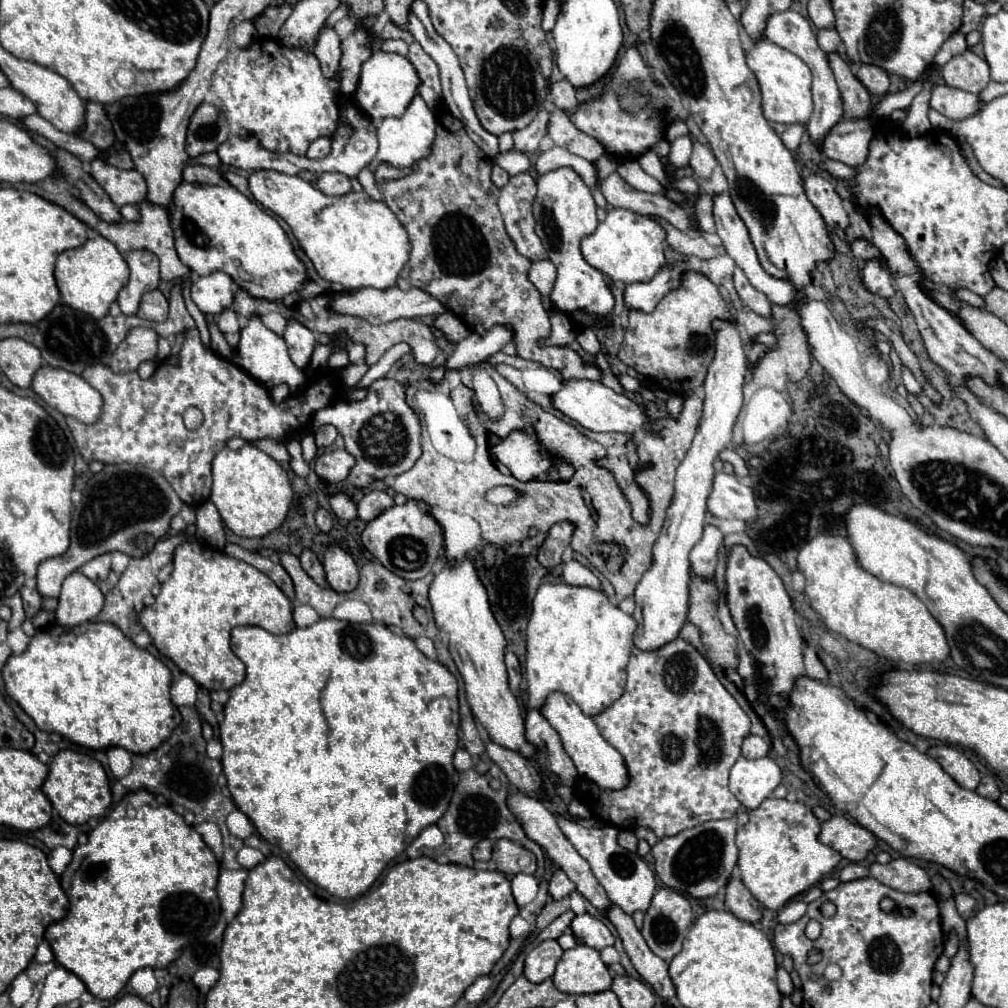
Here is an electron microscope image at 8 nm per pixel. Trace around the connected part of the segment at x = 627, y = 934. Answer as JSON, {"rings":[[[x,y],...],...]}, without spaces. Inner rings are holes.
{"rings":[[[612,904],[610,910],[606,910],[608,920],[614,924],[618,930],[624,950],[630,956],[634,968],[640,972],[640,976],[654,988],[654,992],[666,1002],[668,998],[674,998],[676,988],[668,976],[668,964],[658,958],[644,942],[640,930],[636,928],[634,920],[630,914],[626,914],[620,906]]]}

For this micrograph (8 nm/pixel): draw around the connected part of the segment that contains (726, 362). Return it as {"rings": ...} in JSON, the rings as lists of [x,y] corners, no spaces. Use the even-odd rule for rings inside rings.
{"rings":[[[716,320],[716,358],[708,368],[708,376],[704,380],[704,414],[698,424],[698,432],[694,436],[692,446],[688,448],[684,460],[676,470],[674,496],[666,510],[666,520],[662,532],[652,550],[652,566],[644,572],[638,582],[634,596],[634,620],[638,622],[638,630],[634,634],[634,646],[640,650],[656,650],[664,644],[678,638],[680,628],[688,616],[688,584],[690,584],[690,564],[688,554],[692,546],[702,538],[704,518],[706,518],[706,500],[714,482],[714,460],[720,450],[730,446],[732,428],[736,416],[742,408],[742,386],[746,376],[746,356],[734,322]]]}

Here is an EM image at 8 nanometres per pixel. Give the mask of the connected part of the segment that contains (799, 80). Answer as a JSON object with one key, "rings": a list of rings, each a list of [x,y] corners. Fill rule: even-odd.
{"rings":[[[740,32],[742,45],[745,47],[746,62],[748,68],[754,72],[762,94],[762,110],[764,118],[768,122],[780,122],[780,124],[806,124],[812,114],[812,94],[810,94],[810,68],[792,52],[776,46],[770,40],[752,42],[746,32]]]}

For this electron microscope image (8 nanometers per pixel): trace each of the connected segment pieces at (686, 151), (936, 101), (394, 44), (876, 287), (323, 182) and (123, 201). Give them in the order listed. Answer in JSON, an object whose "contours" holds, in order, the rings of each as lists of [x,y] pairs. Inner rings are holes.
{"contours":[[[[682,136],[682,138],[676,138],[672,142],[672,150],[670,150],[670,156],[666,158],[666,168],[684,168],[688,166],[688,160],[690,160],[690,154],[692,154],[692,140],[688,136]]],[[[934,86],[930,106],[950,120],[964,120],[980,112],[984,104],[978,94],[964,92],[952,86]]],[[[382,40],[380,42],[380,50],[384,52],[398,52],[402,56],[408,54],[408,44],[404,40]]],[[[868,260],[864,264],[862,272],[864,272],[864,286],[872,294],[878,294],[878,296],[884,296],[884,298],[894,296],[896,290],[894,290],[890,272],[884,268],[884,264],[880,260]]],[[[322,172],[318,176],[316,186],[318,186],[318,190],[322,190],[328,196],[342,196],[352,190],[350,178],[344,174],[338,174],[338,172]]],[[[98,158],[92,162],[90,174],[108,192],[116,206],[140,204],[146,200],[146,180],[136,170],[118,170]]]]}

